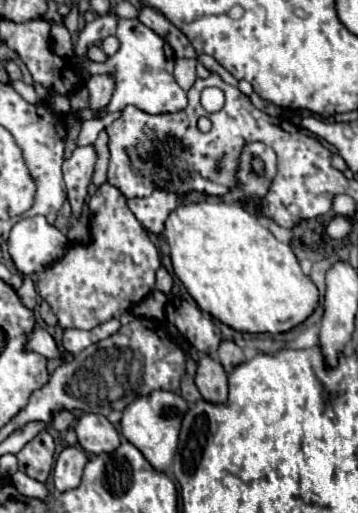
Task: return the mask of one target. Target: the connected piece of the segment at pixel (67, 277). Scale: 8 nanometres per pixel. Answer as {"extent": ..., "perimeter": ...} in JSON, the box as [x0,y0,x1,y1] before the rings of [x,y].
{"extent":[35,183,161,329],"perimeter":[[[103,183],[97,193],[89,201],[91,217],[91,243],[75,243],[67,249],[67,253],[41,271],[35,277],[37,293],[51,305],[59,325],[63,329],[77,327],[77,329],[93,329],[109,319],[121,317],[129,307],[137,305],[147,293],[155,289],[155,271],[161,267],[159,253],[151,243],[145,229],[139,225],[135,215],[127,207],[127,199],[109,183]]]}

